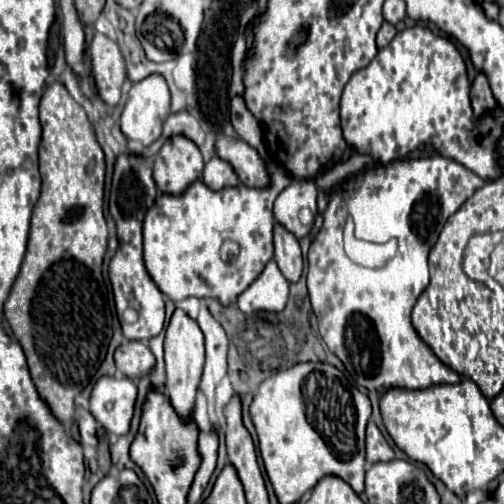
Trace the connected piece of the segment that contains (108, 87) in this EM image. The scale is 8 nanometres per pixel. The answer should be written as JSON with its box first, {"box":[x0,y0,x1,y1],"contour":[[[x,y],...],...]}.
{"box":[89,33,127,107],"contour":[[[95,33],[89,51],[97,95],[105,105],[115,107],[121,99],[121,87],[127,79],[127,67],[119,45],[109,37]]]}

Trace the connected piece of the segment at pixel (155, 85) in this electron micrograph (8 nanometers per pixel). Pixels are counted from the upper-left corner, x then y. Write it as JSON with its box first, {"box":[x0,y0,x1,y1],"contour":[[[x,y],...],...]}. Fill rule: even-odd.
{"box":[121,75,169,147],"contour":[[[151,75],[133,83],[129,101],[121,113],[121,131],[145,147],[161,137],[159,117],[169,113],[169,89],[161,75]]]}

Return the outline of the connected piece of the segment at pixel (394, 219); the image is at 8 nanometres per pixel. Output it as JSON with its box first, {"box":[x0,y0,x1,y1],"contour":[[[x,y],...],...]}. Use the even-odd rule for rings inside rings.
{"box":[307,157,485,395],"contour":[[[427,157],[427,159],[417,159],[417,161],[393,161],[391,165],[385,165],[385,167],[377,167],[377,169],[365,169],[365,171],[359,171],[357,175],[353,175],[351,179],[347,179],[345,183],[337,185],[333,195],[331,195],[331,201],[323,213],[323,227],[319,231],[319,235],[313,239],[311,247],[309,247],[309,271],[307,271],[307,289],[309,289],[309,297],[311,297],[311,307],[313,307],[313,313],[317,317],[317,323],[319,323],[319,333],[325,341],[325,345],[329,347],[329,351],[333,351],[345,365],[345,369],[353,375],[353,379],[365,387],[367,391],[377,391],[379,395],[383,395],[385,391],[389,389],[409,389],[409,391],[423,391],[423,389],[429,389],[433,385],[455,385],[461,381],[461,375],[457,375],[453,369],[449,369],[445,363],[441,363],[435,353],[429,349],[429,345],[425,345],[421,341],[421,337],[417,335],[417,331],[413,329],[411,325],[411,309],[413,305],[417,303],[419,295],[425,291],[425,287],[429,287],[429,271],[427,271],[427,255],[429,251],[433,249],[433,245],[437,243],[437,237],[441,233],[441,225],[445,225],[445,221],[449,219],[449,215],[453,215],[485,181],[481,177],[477,177],[473,171],[469,171],[467,167],[463,167],[461,163],[457,161],[451,161],[451,159],[445,159],[445,157]],[[347,217],[353,217],[355,221],[355,237],[357,239],[363,239],[363,241],[373,241],[373,243],[387,243],[389,239],[397,239],[399,247],[397,247],[397,253],[393,259],[387,261],[387,265],[379,267],[379,269],[367,269],[367,267],[361,267],[361,265],[355,265],[345,249],[343,249],[343,227],[345,227],[345,221]]]}

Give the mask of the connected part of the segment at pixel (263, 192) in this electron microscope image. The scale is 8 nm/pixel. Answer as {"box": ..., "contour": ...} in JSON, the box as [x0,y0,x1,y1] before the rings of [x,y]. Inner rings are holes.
{"box":[143,163,291,307],"contour":[[[268,163],[266,167],[271,174],[267,189],[237,185],[213,191],[197,179],[181,195],[157,195],[143,221],[143,257],[151,279],[173,303],[185,297],[213,297],[225,307],[235,305],[237,295],[241,295],[241,291],[261,275],[265,263],[273,259],[273,203],[291,183],[291,177],[275,163]],[[227,239],[237,241],[241,247],[235,261],[223,261],[219,257],[219,249]]]}

